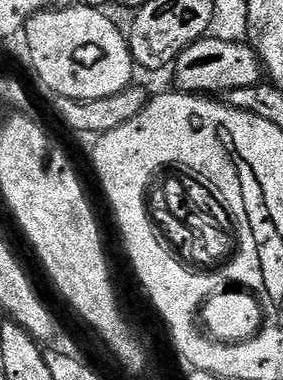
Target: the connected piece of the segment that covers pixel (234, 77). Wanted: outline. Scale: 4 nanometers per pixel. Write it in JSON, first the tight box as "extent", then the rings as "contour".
{"extent":[176,35,263,95],"contour":[[[210,35],[183,50],[177,56],[176,69],[176,88],[182,93],[194,95],[223,95],[227,91],[235,91],[235,87],[251,87],[262,84],[263,81],[261,58],[252,45],[244,41],[228,42]]]}

